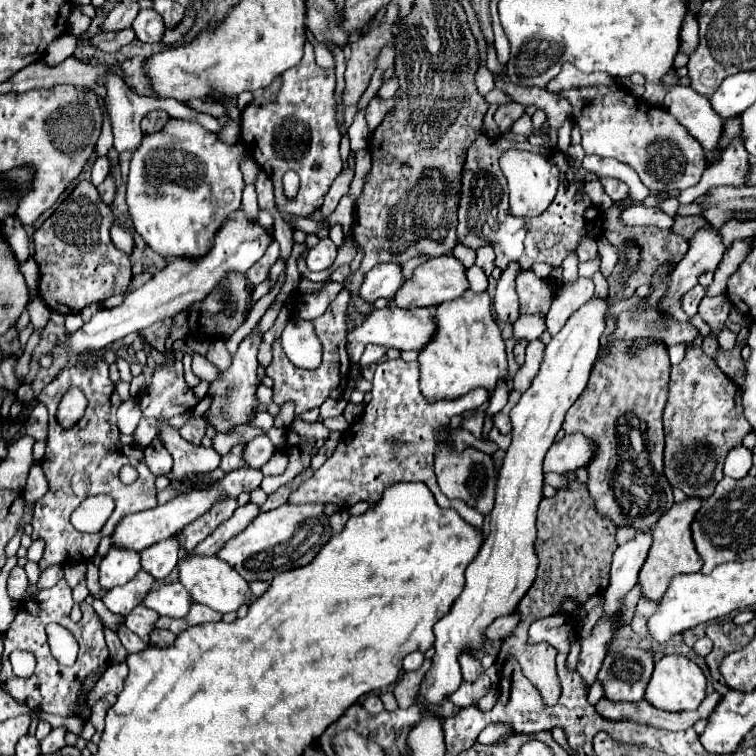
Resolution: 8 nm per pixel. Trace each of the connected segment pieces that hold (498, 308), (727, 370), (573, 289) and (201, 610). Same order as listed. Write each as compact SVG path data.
M509 264L509 268L503 272L497 292L493 296L493 312L495 318L501 322L515 322L519 318L519 300L515 292L515 278L517 278L517 264Z
M736 342L735 348L731 352L723 352L721 348L715 354L715 362L731 380L735 380L737 384L743 384L745 380L745 368L743 368L743 360L741 360L741 349L744 346L741 342Z
M579 278L571 286L563 286L561 292L553 298L553 304L547 312L547 330L549 330L549 334L557 334L563 328L563 324L567 322L567 318L577 308L581 308L581 304L585 300L589 300L589 296L593 296L591 278Z
M193 604L187 616L183 616L179 622L187 628L187 626L201 624L201 622L219 622L219 620L221 620L219 612L213 612L211 608L205 608L203 604Z

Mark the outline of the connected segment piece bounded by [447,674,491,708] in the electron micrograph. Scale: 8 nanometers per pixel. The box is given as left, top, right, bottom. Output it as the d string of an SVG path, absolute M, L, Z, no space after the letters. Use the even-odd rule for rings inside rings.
M483 674L483 676L479 676L473 684L469 684L469 682L461 682L461 686L453 692L453 694L449 694L447 698L449 698L449 702L453 702L457 708L463 708L463 706L471 706L471 704L475 704L475 702L479 702L479 698L483 698L487 692L489 692L489 688L491 688L491 680Z

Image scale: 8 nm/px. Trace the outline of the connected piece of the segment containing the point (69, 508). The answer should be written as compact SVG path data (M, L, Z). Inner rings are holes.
M103 360L93 364L93 368L85 368L85 364L75 364L71 368L65 368L51 384L47 384L39 396L37 402L45 404L49 410L49 438L47 438L47 452L41 460L41 468L49 480L49 492L35 504L33 508L33 530L39 534L39 538L45 540L45 554L39 562L41 570L45 570L51 564L67 564L67 562L81 562L81 560L89 560L95 556L97 546L101 542L103 536L113 534L115 526L119 524L119 520L127 514L133 512L141 512L141 510L149 510L157 506L157 490L155 490L155 476L149 472L145 460L143 460L143 452L137 448L131 448L131 456L123 456L123 444L119 442L119 428L117 428L117 418L115 412L121 404L117 392L115 392L115 384L109 380L109 372ZM77 386L85 392L89 406L85 410L85 416L71 428L71 430L63 430L57 420L55 420L55 412L57 406L63 398L63 394L71 388ZM129 464L137 470L137 480L133 484L123 484L119 480L119 470ZM97 494L109 494L115 500L115 512L113 516L107 520L107 524L103 526L101 532L97 534L81 534L73 528L73 524L69 522L71 512L89 496L97 496Z

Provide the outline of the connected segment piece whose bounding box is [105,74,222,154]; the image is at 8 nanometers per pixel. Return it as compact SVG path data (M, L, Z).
M105 74L105 86L107 86L105 106L107 106L107 110L109 110L111 124L113 124L113 136L115 136L115 144L113 144L113 148L115 148L119 154L125 152L125 150L131 150L131 152L133 152L133 150L139 146L139 142L141 142L141 138L143 138L143 132L141 132L141 128L139 128L139 122L141 122L141 118L143 118L147 112L151 112L151 110L165 110L173 118L198 122L208 131L215 134L222 129L222 126L216 118L209 114L191 109L173 98L156 99L135 94L135 92L133 92L133 90L131 90L119 76Z

